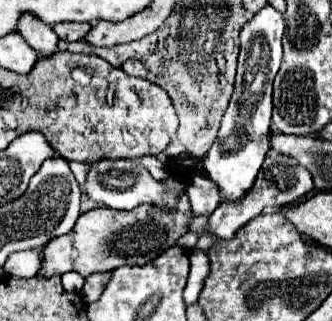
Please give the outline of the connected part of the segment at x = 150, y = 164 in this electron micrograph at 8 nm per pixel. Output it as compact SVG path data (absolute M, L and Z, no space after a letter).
M144 156L142 160L140 160L140 164L156 178L156 180L164 180L166 176L168 176L168 172L166 172L166 168L164 168L164 164L162 162L158 162L154 156Z

